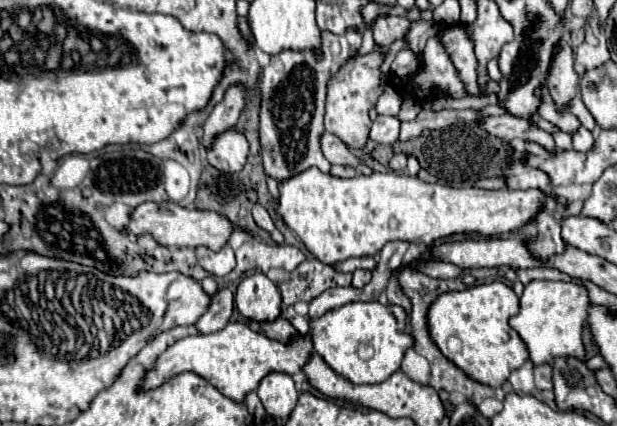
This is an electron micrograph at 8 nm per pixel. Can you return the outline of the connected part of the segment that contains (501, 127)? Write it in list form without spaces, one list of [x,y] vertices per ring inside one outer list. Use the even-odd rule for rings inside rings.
[[[501,115],[501,117],[487,117],[485,123],[481,125],[487,133],[501,137],[505,141],[513,141],[513,139],[521,139],[521,141],[535,141],[539,143],[545,151],[549,153],[557,153],[557,145],[551,137],[551,133],[531,125],[531,121],[525,121],[521,117],[509,117],[509,115]]]

